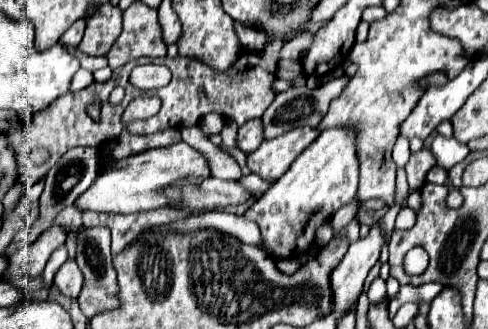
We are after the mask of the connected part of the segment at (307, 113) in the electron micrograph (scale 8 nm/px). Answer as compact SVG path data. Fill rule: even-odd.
M343 74L339 78L331 78L323 86L315 86L315 88L299 86L299 88L289 88L289 90L277 94L273 104L271 104L271 108L265 110L265 114L261 116L263 118L263 126L265 126L265 138L275 138L275 136L283 134L283 132L287 132L291 128L307 126L307 124L311 128L315 128L323 120L323 116L327 114L331 100L335 100L343 92L343 88L347 86L347 80L349 80L349 76Z

